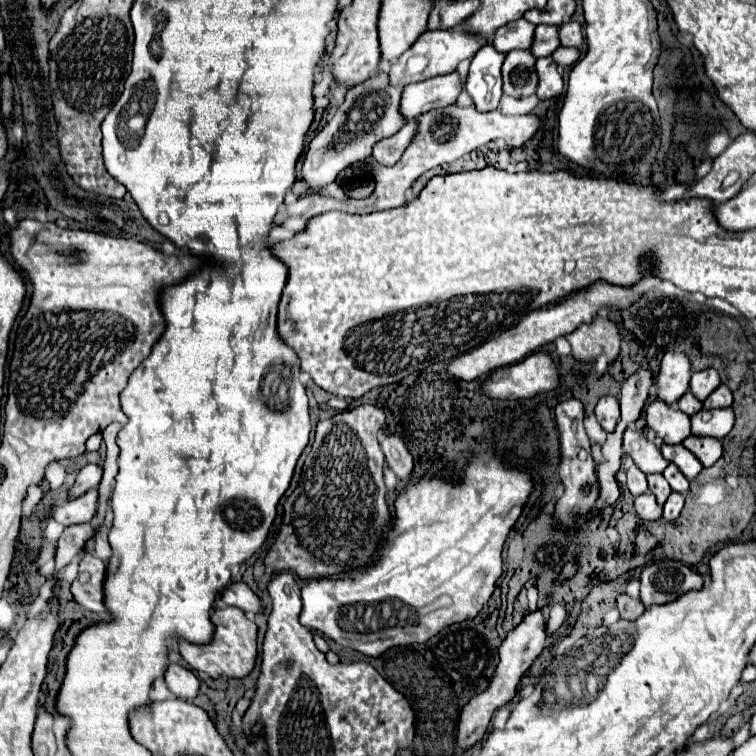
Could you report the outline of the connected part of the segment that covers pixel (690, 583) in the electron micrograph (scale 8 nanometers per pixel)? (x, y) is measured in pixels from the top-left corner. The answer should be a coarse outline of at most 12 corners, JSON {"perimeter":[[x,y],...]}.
{"perimeter":[[676,560],[646,566],[644,606],[672,602],[702,586],[692,568]]}

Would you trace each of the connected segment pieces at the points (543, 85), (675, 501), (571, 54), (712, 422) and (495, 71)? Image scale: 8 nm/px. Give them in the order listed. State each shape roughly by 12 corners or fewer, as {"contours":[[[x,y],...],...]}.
{"contours":[[[550,56],[536,60],[540,100],[562,92],[564,80]],[[672,492],[664,504],[664,518],[676,520],[684,494]],[[564,48],[552,54],[560,66],[572,66],[578,62],[578,48]],[[732,408],[700,410],[692,434],[724,438],[734,426]],[[482,46],[466,92],[480,112],[502,96],[502,52]]]}

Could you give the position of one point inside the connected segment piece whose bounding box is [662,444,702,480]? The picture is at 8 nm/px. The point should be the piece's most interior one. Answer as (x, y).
(690, 465)

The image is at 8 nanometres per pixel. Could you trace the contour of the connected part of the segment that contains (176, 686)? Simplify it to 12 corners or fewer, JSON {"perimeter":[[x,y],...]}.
{"perimeter":[[168,664],[164,678],[176,698],[194,698],[200,690],[196,674]]}

